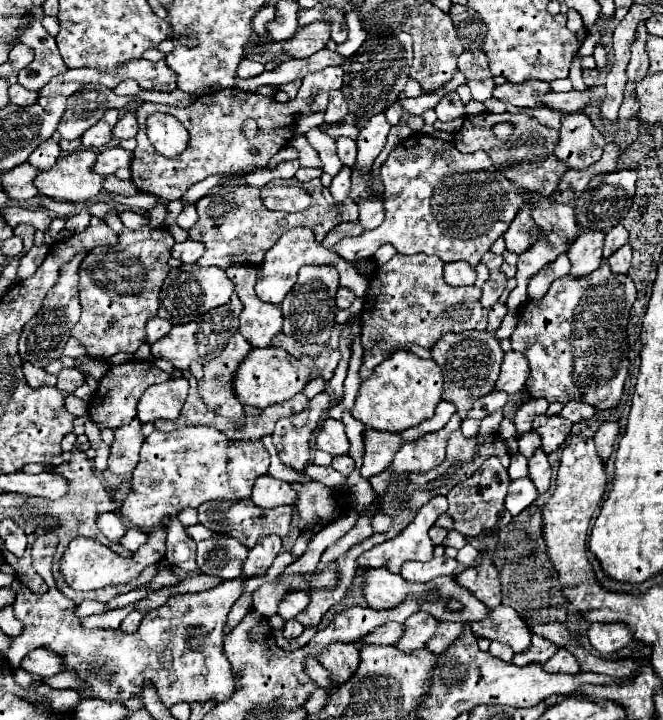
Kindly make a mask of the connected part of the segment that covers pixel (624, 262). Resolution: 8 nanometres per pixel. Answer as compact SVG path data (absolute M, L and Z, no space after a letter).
M622 246L620 250L616 250L608 258L608 266L610 266L612 274L626 274L628 268L630 268L630 260L632 260L632 248L630 246Z

